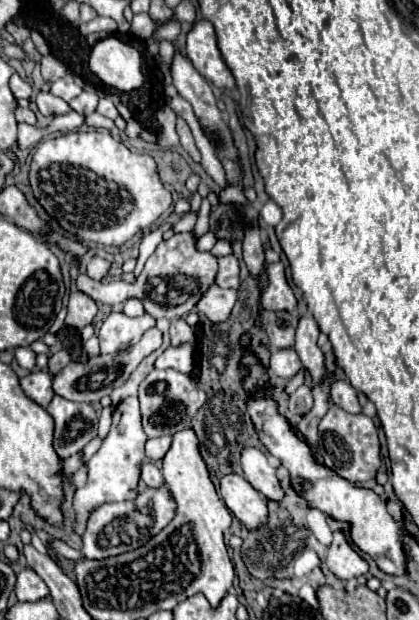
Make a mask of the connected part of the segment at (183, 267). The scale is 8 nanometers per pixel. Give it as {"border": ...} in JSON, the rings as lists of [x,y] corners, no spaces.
{"border":[[[190,231],[190,233],[174,235],[168,241],[162,241],[156,247],[156,251],[150,255],[150,259],[146,261],[138,279],[134,279],[132,283],[124,279],[96,281],[96,279],[90,279],[86,273],[80,273],[80,277],[76,279],[76,287],[80,291],[86,291],[86,295],[90,295],[94,301],[110,303],[110,305],[122,303],[128,297],[140,299],[144,305],[144,311],[152,315],[154,319],[164,317],[168,321],[174,321],[174,319],[186,317],[194,309],[194,305],[202,297],[202,291],[206,291],[206,287],[214,283],[216,271],[218,271],[218,259],[212,253],[200,253],[196,249],[194,233]]]}

